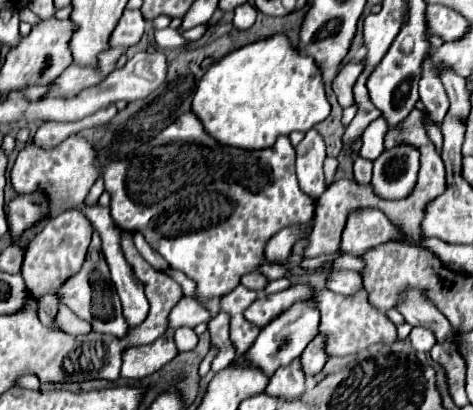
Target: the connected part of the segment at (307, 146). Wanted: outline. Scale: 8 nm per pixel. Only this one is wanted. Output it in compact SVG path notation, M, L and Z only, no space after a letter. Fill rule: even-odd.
M308 130L304 140L296 146L296 174L304 194L320 198L326 189L323 172L326 146L316 130Z

